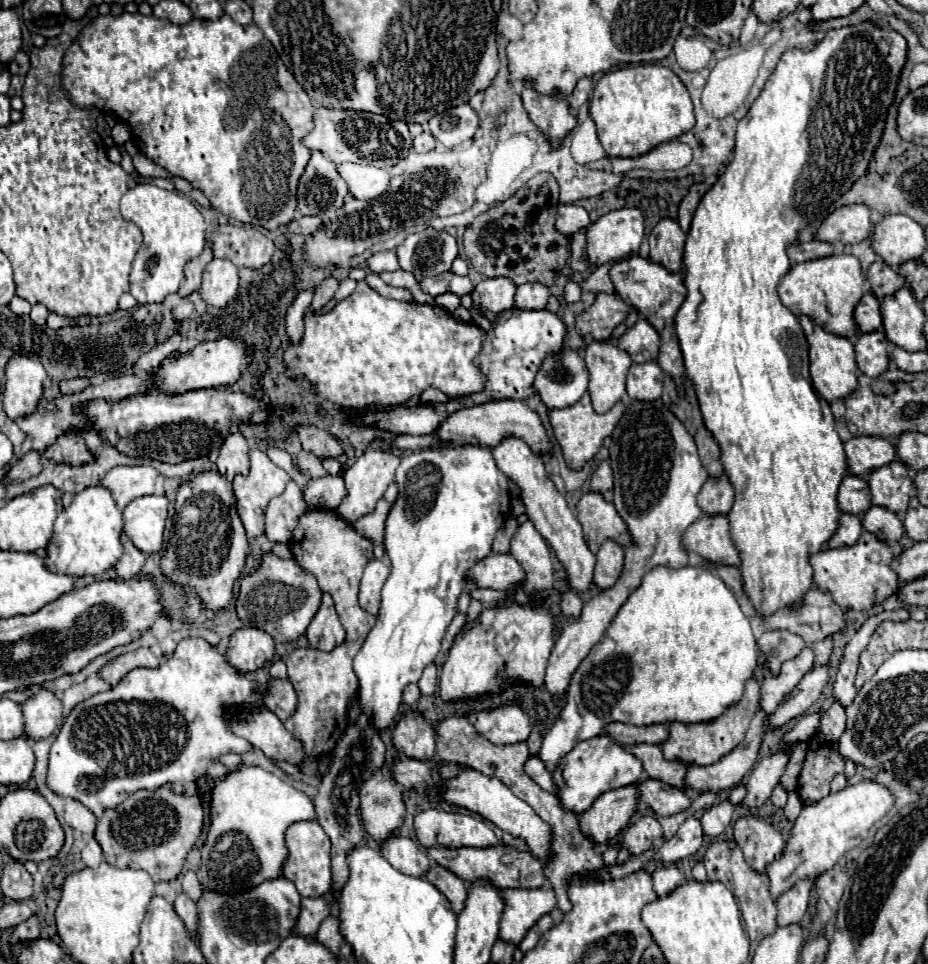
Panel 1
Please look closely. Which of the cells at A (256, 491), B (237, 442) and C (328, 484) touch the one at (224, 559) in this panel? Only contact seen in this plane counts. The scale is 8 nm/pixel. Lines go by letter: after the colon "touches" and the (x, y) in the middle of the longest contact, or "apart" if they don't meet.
A: touches (237, 510)
B: touches (221, 474)
C: apart

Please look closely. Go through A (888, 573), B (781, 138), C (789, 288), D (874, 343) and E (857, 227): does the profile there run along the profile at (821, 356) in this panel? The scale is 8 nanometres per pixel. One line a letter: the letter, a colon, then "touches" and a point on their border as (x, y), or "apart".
A: apart
B: touches (808, 364)
C: touches (823, 327)
D: touches (854, 356)
E: apart

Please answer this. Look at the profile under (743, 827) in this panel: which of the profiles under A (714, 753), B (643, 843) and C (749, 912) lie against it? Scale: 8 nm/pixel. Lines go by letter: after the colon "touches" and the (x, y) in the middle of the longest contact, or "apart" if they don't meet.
A: apart
B: apart
C: touches (745, 859)

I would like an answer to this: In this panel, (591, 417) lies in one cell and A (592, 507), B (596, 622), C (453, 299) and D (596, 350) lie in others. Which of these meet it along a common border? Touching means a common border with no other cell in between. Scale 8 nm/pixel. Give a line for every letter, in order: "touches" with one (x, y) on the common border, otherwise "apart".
A: apart
B: touches (619, 418)
C: apart
D: touches (594, 407)

